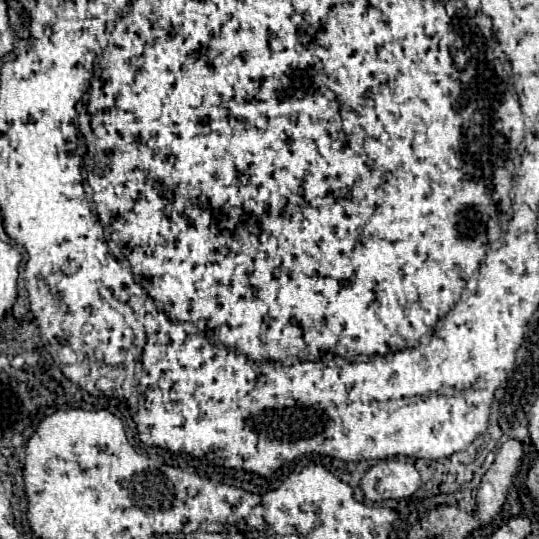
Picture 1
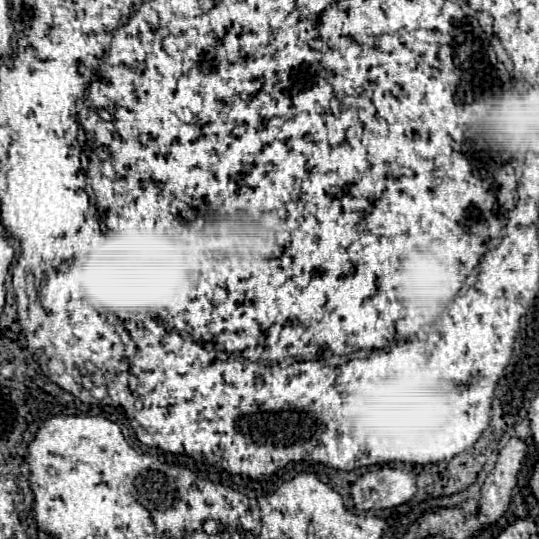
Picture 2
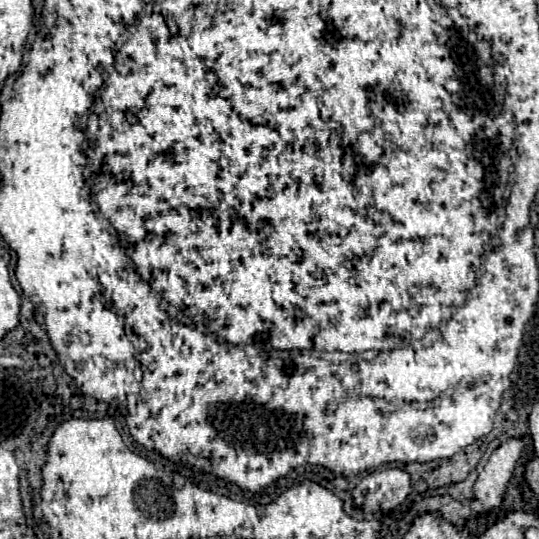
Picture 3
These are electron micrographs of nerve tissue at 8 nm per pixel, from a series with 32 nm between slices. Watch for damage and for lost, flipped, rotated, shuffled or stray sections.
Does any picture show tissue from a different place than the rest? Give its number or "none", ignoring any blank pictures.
none

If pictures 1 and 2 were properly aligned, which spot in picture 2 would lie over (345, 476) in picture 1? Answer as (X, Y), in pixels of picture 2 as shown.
(337, 484)

